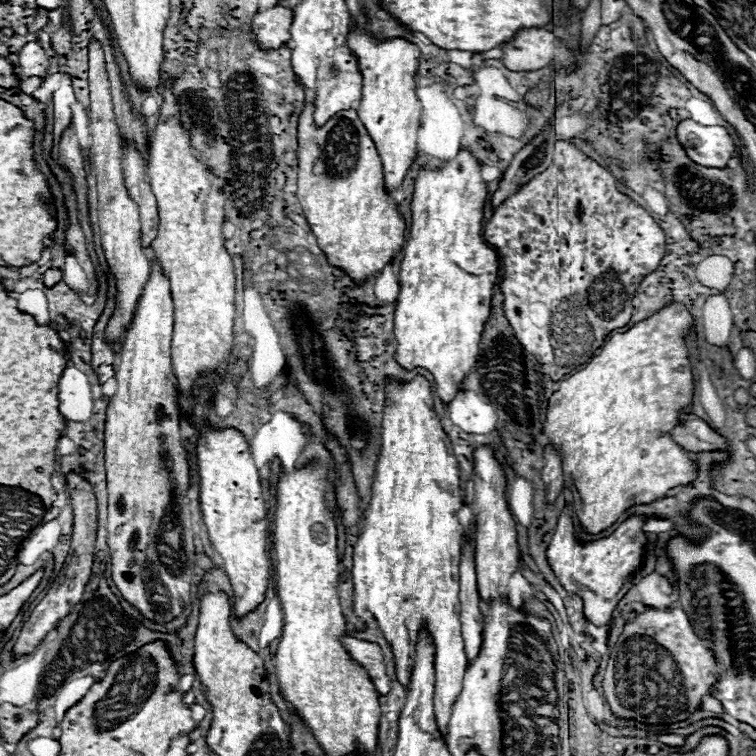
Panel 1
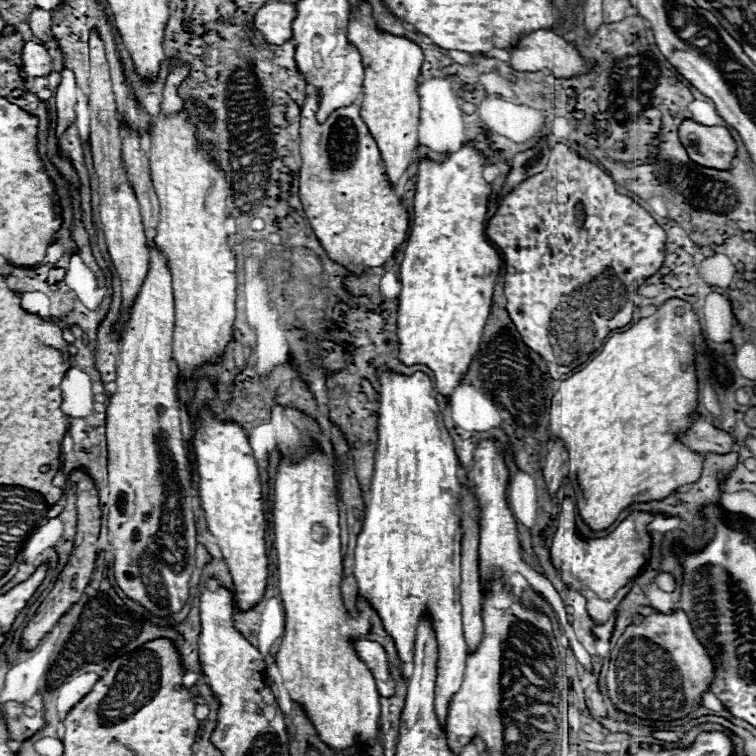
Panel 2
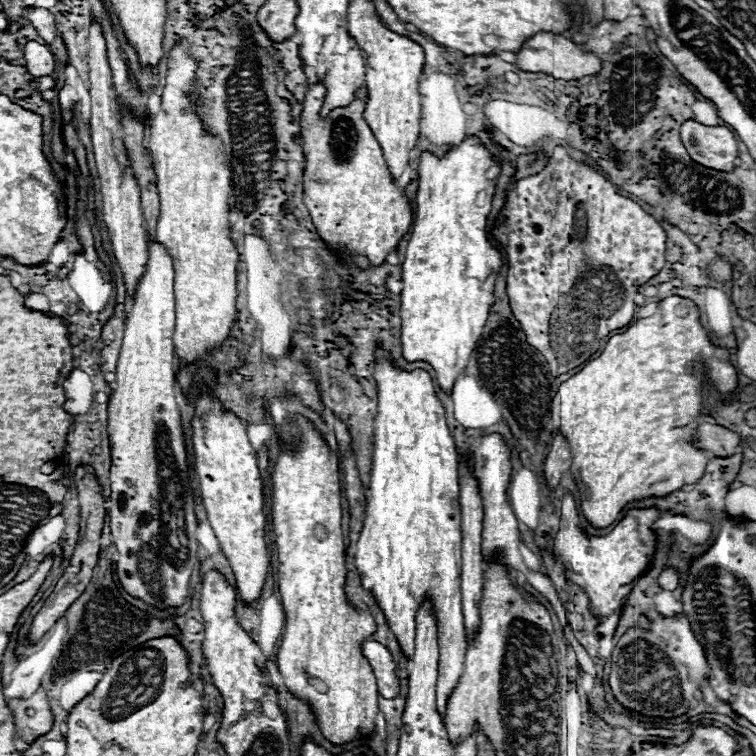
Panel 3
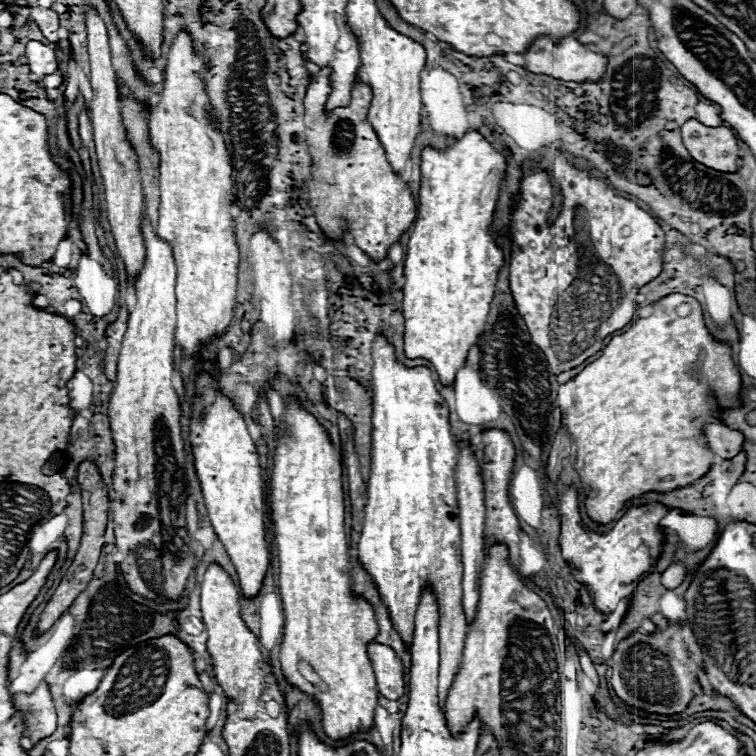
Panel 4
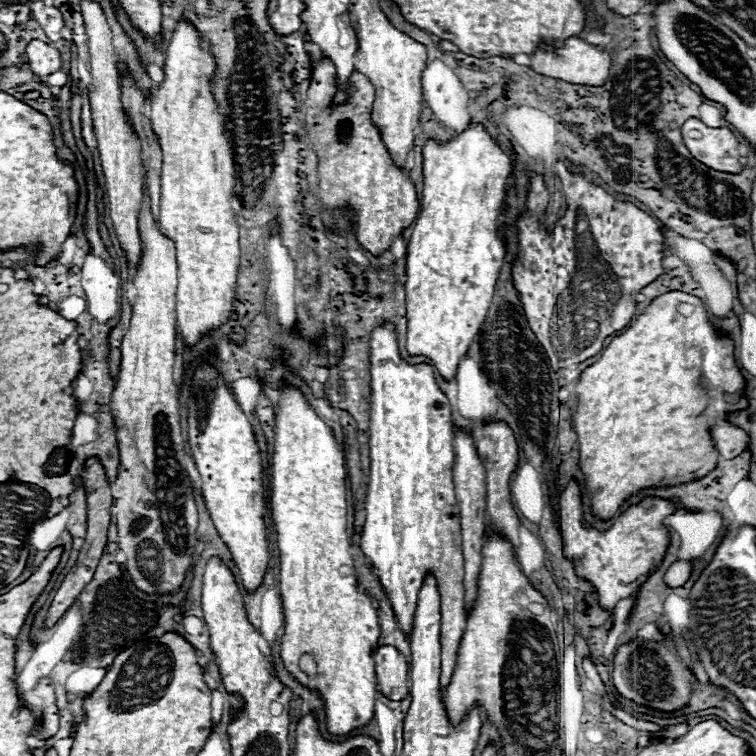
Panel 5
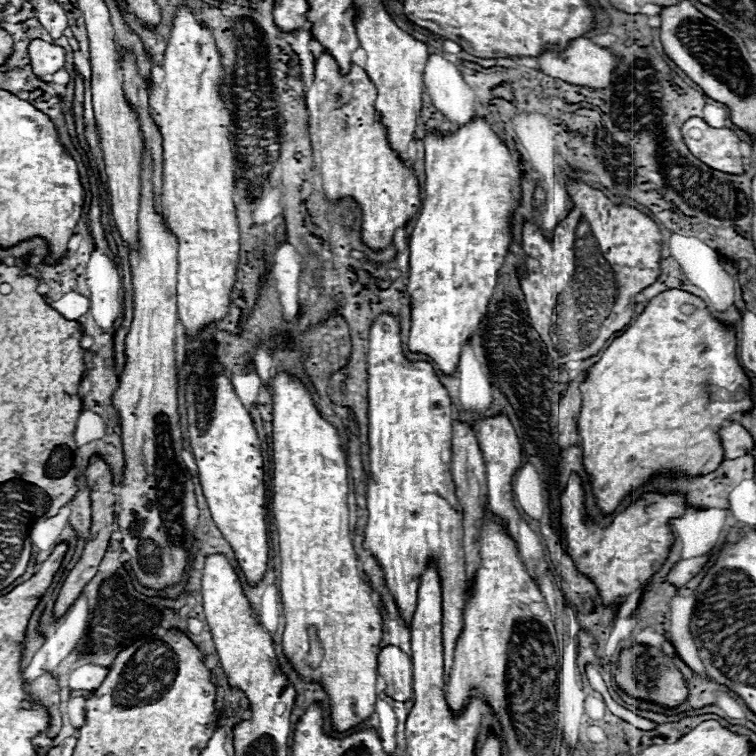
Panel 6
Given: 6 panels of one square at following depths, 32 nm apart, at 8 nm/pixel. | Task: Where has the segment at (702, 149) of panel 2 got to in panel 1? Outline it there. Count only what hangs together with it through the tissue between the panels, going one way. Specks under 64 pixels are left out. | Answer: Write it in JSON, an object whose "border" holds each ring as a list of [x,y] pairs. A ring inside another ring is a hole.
{"border":[[[682,120],[676,128],[676,138],[688,158],[702,166],[724,168],[736,152],[730,134],[722,126],[702,126],[694,120]]]}

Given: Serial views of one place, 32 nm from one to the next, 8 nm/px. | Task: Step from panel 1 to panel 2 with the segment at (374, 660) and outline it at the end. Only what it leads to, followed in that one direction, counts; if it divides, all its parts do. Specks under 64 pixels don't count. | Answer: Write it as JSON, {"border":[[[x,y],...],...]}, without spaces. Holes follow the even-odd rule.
{"border":[[[354,640],[352,646],[354,646],[358,658],[370,668],[378,694],[380,696],[392,696],[394,680],[392,680],[390,670],[388,670],[390,666],[388,666],[384,648],[378,642],[372,642],[372,640]]]}

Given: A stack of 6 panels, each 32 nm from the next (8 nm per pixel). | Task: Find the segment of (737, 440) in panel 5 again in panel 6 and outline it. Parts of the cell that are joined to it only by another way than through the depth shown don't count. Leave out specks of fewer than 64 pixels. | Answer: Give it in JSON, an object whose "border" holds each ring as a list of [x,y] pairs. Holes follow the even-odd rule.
{"border":[[[724,422],[718,430],[718,436],[724,450],[724,460],[732,460],[742,454],[752,454],[754,450],[754,440],[750,432],[736,422]]]}

